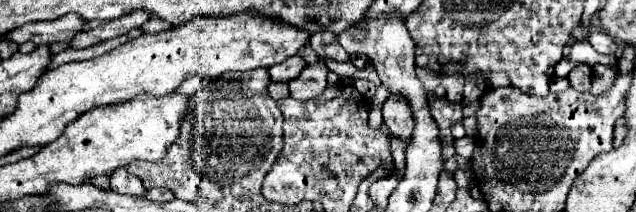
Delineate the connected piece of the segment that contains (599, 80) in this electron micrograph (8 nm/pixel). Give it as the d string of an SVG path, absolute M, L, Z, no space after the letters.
M602 64L594 66L594 74L592 74L594 82L592 82L590 92L592 94L604 94L604 92L608 92L610 86L616 82L616 76L618 76L616 66L602 66Z

